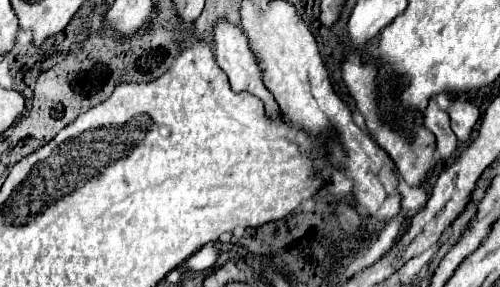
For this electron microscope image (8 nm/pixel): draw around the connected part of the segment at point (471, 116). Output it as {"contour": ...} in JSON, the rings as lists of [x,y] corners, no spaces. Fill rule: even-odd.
{"contour":[[[452,97],[446,111],[450,115],[452,131],[458,137],[458,141],[468,141],[470,139],[470,133],[472,133],[472,127],[480,119],[478,107],[472,105],[470,101],[462,101],[462,99]]]}

